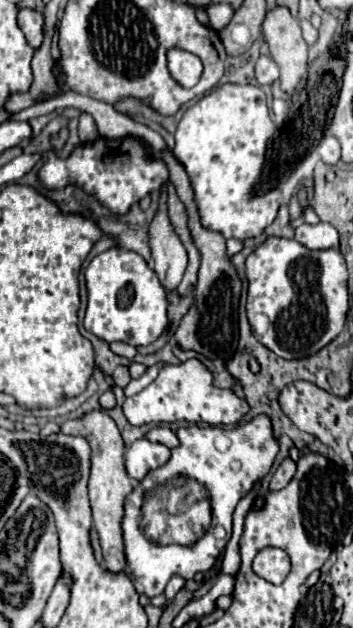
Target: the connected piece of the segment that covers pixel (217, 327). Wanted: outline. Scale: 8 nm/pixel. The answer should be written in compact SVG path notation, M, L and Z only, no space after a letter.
M152 149L152 153L168 163L170 181L174 181L176 191L178 191L180 199L186 205L188 227L190 227L192 239L194 239L194 243L196 243L196 247L202 255L198 285L194 289L194 305L190 307L190 311L180 321L180 327L174 335L176 343L184 351L196 351L198 355L202 355L210 361L220 359L220 361L226 363L226 361L232 359L232 355L238 349L238 299L240 299L242 283L238 279L238 273L236 273L234 265L230 263L230 259L226 255L226 239L220 233L208 231L206 227L202 227L198 207L196 207L196 199L194 199L194 191L192 191L192 185L190 185L190 179L186 175L186 171L176 163L172 153L158 153L154 149Z

